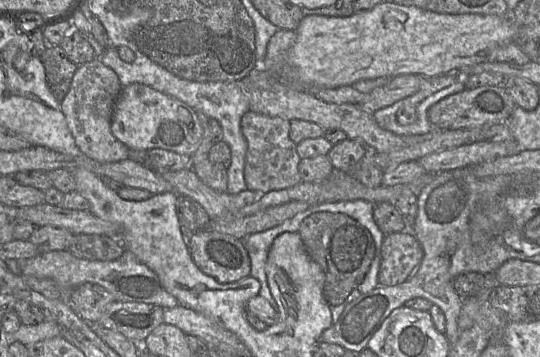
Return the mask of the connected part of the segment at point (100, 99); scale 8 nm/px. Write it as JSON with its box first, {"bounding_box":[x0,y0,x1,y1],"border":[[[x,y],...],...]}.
{"bounding_box":[60,58,131,163],"border":[[[99,58],[77,67],[70,89],[60,102],[68,127],[82,153],[101,162],[113,163],[131,158],[131,150],[111,131],[115,103],[123,89],[117,74]]]}

